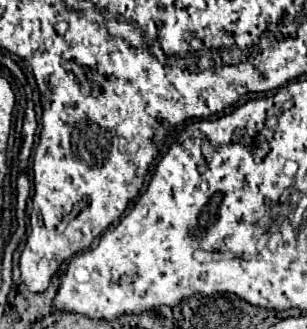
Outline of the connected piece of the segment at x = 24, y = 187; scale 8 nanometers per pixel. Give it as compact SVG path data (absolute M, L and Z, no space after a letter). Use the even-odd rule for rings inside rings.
M20 175L20 177L18 177L18 211L24 211L24 203L26 203L26 207L27 207L27 201L28 198L30 197L31 188L32 188L32 184L28 176Z

